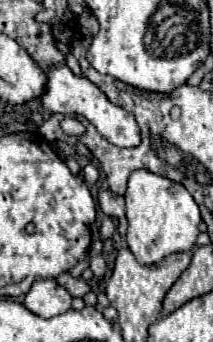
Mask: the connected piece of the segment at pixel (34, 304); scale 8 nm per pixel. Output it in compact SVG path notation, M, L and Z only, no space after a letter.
M56 278L36 280L24 298L24 306L42 318L52 318L70 310L70 304L72 296L66 288L56 284Z

